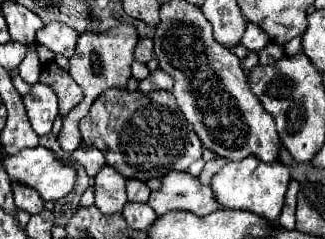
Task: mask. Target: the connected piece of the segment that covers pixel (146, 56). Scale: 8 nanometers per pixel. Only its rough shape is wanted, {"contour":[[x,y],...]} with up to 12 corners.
{"contour":[[139,40],[135,60],[147,64],[153,56],[153,42]]}

